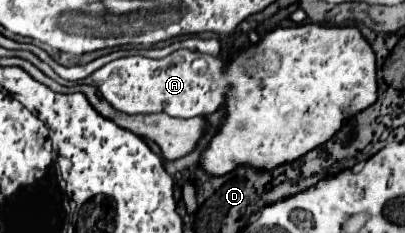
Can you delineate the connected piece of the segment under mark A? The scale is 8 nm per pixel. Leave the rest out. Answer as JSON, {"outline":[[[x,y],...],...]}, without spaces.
{"outline":[[[301,24],[291,28],[275,28],[265,38],[261,38],[259,44],[231,52],[229,64],[225,62],[223,54],[207,54],[207,70],[203,74],[197,74],[193,72],[191,64],[195,58],[201,56],[203,54],[185,48],[161,60],[151,60],[145,56],[127,56],[105,64],[83,82],[99,88],[103,98],[115,110],[125,114],[164,112],[171,117],[180,118],[180,112],[183,112],[183,118],[193,118],[201,114],[213,114],[219,108],[225,108],[227,116],[199,160],[199,168],[209,176],[225,176],[237,170],[239,166],[269,172],[269,168],[273,170],[277,166],[295,162],[307,152],[331,140],[341,130],[341,124],[345,120],[351,120],[377,100],[377,58],[357,26],[337,28]]]}

